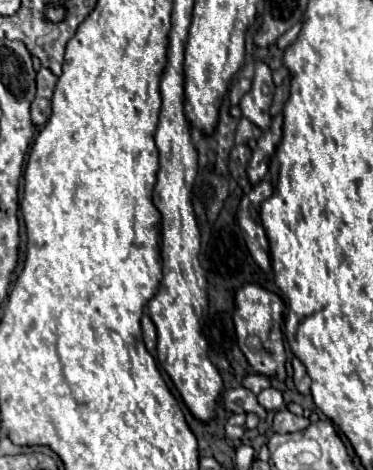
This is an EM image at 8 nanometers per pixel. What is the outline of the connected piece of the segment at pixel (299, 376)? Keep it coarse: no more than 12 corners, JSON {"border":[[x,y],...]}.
{"border":[[292,359],[294,383],[302,395],[310,393],[310,377],[300,359]]}

